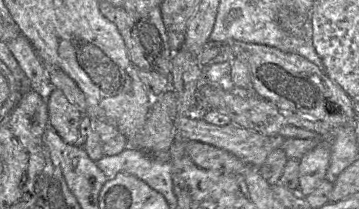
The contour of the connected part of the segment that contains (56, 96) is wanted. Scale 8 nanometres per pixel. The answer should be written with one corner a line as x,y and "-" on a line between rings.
59,89
47,92
50,126
64,142
81,146
80,123
83,113

